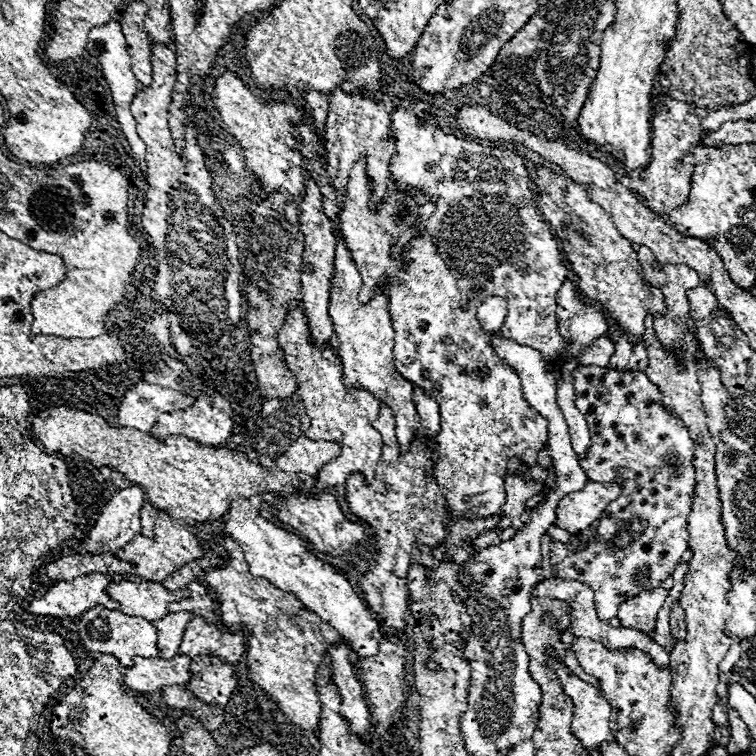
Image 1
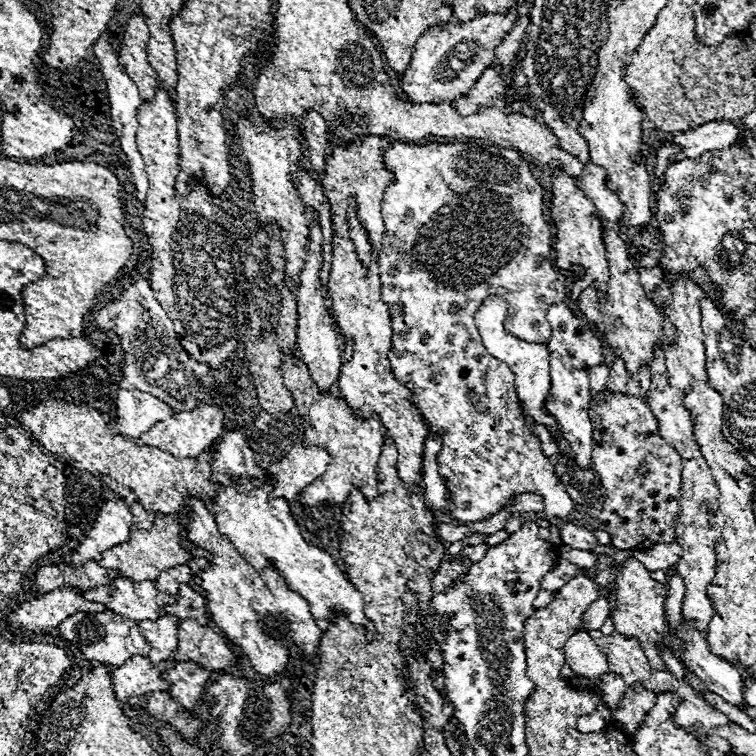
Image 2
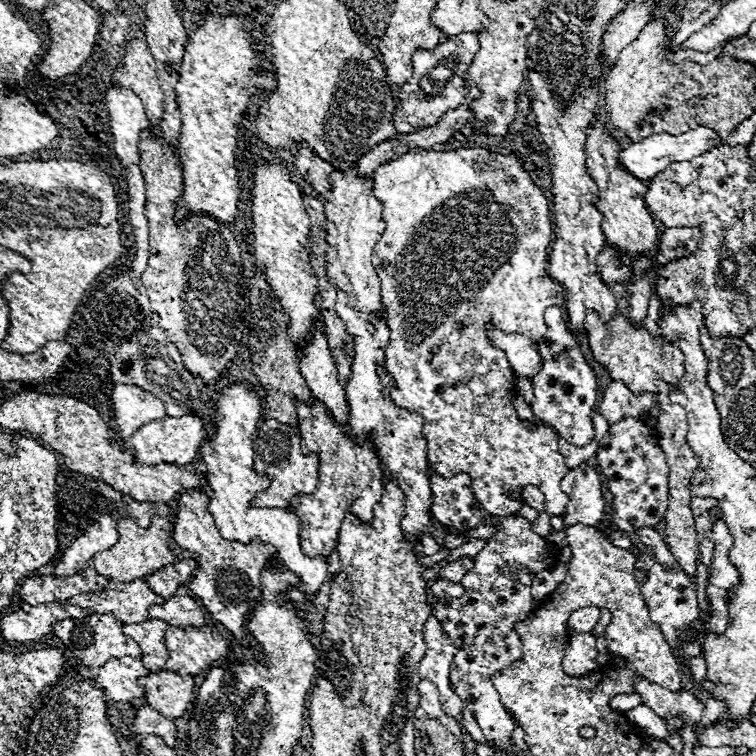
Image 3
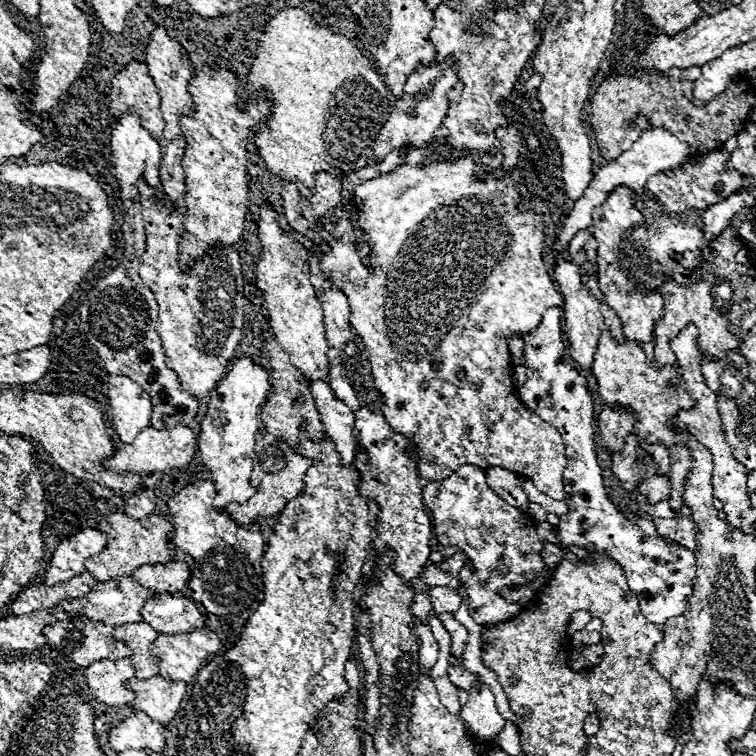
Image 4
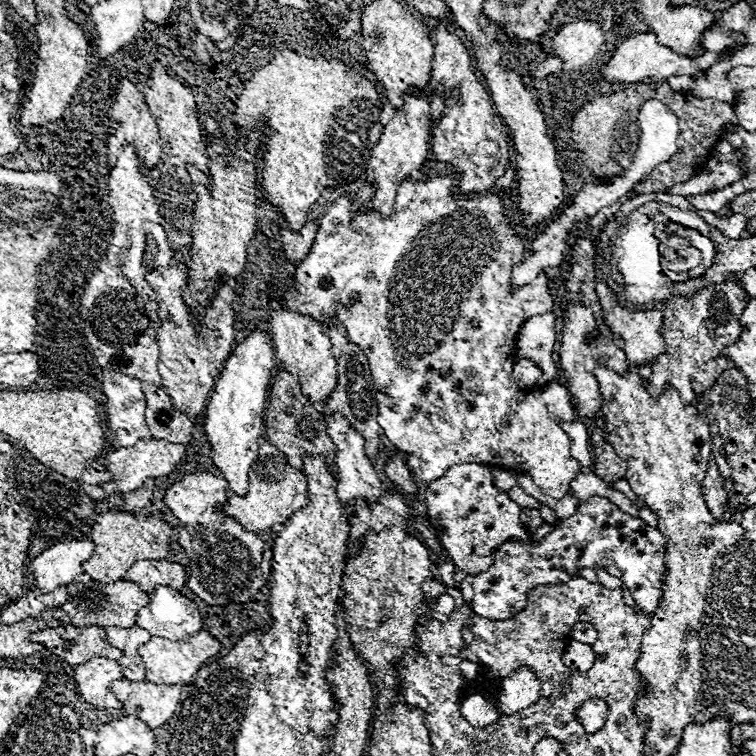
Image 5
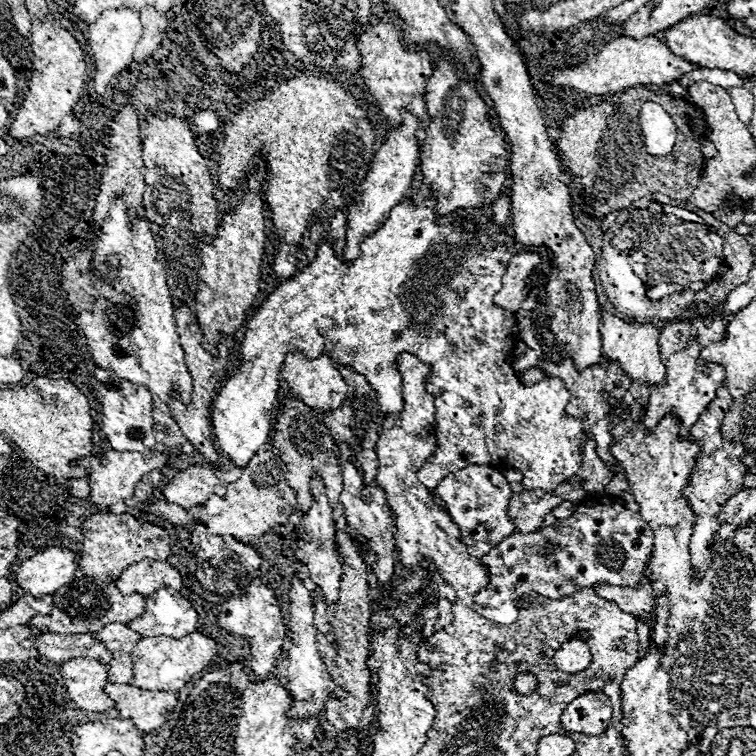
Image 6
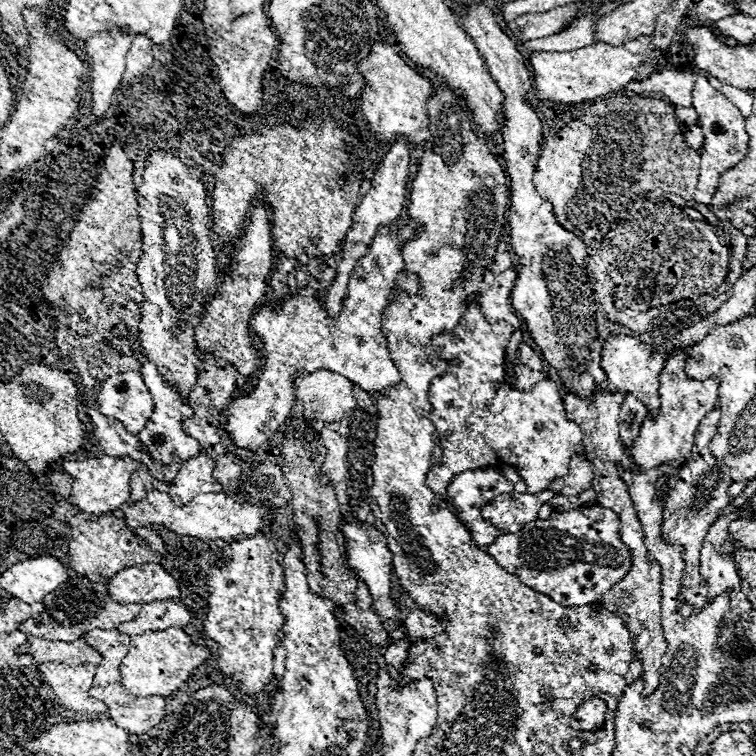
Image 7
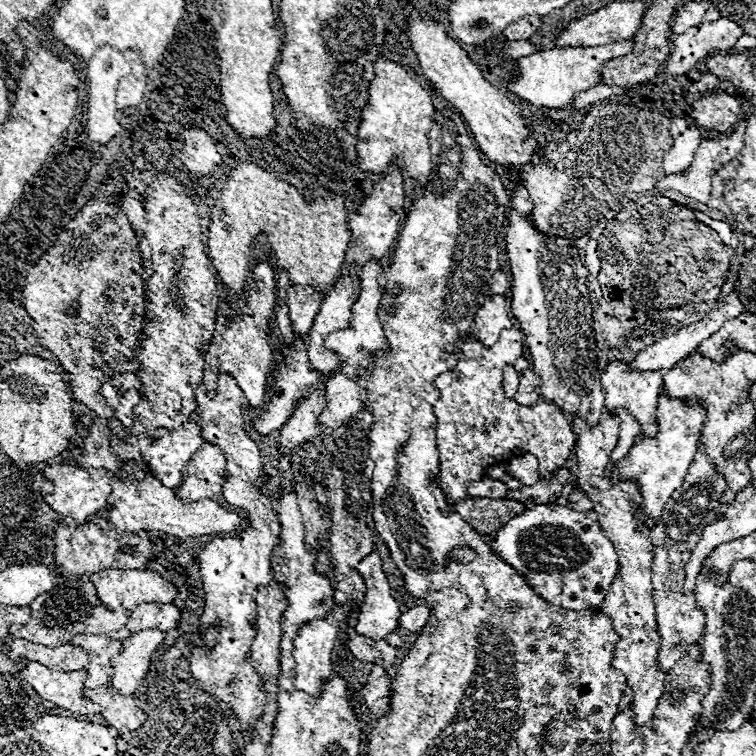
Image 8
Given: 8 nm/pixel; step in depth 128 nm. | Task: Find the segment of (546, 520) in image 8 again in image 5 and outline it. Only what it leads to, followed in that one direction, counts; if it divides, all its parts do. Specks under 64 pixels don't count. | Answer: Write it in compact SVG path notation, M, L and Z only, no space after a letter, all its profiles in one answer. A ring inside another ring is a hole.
M592 496L588 500L580 500L578 502L578 512L570 518L560 520L556 524L556 528L542 542L530 542L528 546L520 544L520 542L506 542L496 552L496 562L490 570L486 570L482 576L466 578L466 580L474 588L474 612L478 616L490 618L490 620L508 620L514 614L518 614L520 610L524 610L524 600L528 598L528 592L532 588L544 586L544 584L568 582L570 576L576 576L580 568L584 568L584 566L592 568L592 566L600 564L612 576L616 576L624 582L624 586L630 590L636 606L644 614L654 614L658 610L660 600L662 600L662 586L664 586L664 578L666 578L664 552L666 552L666 538L658 528L648 526L640 518L632 518L632 516L624 514L618 506L614 506L606 498Z

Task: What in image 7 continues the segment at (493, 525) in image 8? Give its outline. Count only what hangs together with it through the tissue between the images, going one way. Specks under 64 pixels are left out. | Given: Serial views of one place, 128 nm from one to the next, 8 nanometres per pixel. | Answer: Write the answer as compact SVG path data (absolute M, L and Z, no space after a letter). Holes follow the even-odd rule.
M544 490L540 494L502 494L500 498L482 508L482 516L494 526L500 526L500 532L516 532L524 524L534 522L538 518L540 506L550 502L554 496L558 496L554 490Z

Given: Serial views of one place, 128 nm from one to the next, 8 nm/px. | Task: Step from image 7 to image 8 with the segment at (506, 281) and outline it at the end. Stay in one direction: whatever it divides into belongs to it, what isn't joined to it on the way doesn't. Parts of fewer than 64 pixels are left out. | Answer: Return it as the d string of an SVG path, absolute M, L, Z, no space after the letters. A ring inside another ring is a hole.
M504 294L488 296L484 306L476 314L476 322L472 324L472 332L484 342L484 346L492 346L502 328L512 328L510 320L510 302L506 302Z

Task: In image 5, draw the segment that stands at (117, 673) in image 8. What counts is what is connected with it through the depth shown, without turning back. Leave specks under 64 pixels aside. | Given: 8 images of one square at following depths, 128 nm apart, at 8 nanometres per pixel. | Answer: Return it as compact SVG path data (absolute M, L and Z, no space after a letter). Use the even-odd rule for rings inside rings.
M200 630L188 638L182 638L178 642L172 642L168 638L152 636L150 642L140 646L140 656L146 666L146 680L154 684L190 684L196 676L196 672L202 668L202 664L220 652L220 642L206 630Z

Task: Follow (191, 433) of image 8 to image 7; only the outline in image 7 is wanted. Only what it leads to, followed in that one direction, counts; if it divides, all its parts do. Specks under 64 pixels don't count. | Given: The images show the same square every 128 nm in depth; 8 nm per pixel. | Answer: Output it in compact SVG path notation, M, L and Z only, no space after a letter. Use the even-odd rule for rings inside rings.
M142 350L140 354L136 354L136 356L138 356L140 364L142 364L140 376L144 378L144 384L148 386L148 390L150 390L150 394L152 394L152 398L154 398L154 414L152 414L152 418L150 418L150 424L140 432L140 440L146 444L148 452L152 454L152 458L154 458L154 460L160 460L160 462L164 464L164 468L166 468L166 470L164 470L166 480L172 482L174 476L178 474L180 466L182 466L188 458L192 458L192 456L196 456L196 454L200 452L200 444L198 444L194 438L190 438L188 434L184 434L182 428L180 428L180 422L182 422L184 412L192 412L192 408L190 408L190 404L180 396L178 388L176 388L176 386L170 386L170 384L160 376L158 366L156 366L154 362L150 362L150 358L146 358L144 350Z

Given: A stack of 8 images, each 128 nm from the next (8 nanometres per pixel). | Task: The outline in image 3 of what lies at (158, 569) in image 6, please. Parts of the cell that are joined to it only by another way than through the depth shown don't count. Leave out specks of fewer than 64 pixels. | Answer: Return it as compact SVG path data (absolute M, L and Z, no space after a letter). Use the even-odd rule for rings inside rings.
M190 558L190 560L182 560L178 564L164 566L164 568L156 570L154 574L146 576L144 580L148 582L148 586L152 586L152 590L158 596L170 598L176 592L176 588L184 586L192 578L192 574L194 574L196 568L198 568L198 562Z

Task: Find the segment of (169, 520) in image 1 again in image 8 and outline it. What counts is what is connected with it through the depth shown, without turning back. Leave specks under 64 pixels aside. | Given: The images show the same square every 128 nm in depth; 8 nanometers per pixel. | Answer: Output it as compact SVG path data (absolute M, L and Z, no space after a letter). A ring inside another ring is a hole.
M94 516L88 522L80 526L70 526L64 520L60 520L58 530L54 530L54 562L70 574L96 574L96 570L104 570L108 566L136 566L146 568L146 562L152 554L152 542L148 532L132 534L132 532L118 532L114 526L102 518Z

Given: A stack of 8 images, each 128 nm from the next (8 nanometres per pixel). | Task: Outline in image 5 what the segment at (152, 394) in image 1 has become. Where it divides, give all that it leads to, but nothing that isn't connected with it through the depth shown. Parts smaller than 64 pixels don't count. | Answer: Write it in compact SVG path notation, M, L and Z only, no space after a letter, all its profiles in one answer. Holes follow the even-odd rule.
M104 370L102 392L106 396L104 405L108 417L107 425L116 434L116 440L118 440L120 446L128 448L128 446L134 446L142 438L150 438L150 430L148 430L146 418L144 418L146 396L142 392L142 384L136 378L114 372L114 370Z

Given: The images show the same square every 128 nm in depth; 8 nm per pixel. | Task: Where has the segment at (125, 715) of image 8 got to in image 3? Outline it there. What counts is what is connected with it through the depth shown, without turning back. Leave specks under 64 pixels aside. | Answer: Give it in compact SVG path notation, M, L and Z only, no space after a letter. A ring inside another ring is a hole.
M160 670L140 678L146 690L146 702L166 718L180 718L198 690L194 676L180 676L172 670Z

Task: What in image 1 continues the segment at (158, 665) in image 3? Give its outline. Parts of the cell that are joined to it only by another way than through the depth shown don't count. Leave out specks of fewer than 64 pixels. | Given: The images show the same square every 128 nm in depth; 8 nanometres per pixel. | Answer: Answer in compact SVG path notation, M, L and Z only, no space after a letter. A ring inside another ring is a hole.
M176 612L176 614L166 614L164 618L154 622L154 626L158 630L160 658L174 658L178 654L184 630L190 620L192 620L192 614Z

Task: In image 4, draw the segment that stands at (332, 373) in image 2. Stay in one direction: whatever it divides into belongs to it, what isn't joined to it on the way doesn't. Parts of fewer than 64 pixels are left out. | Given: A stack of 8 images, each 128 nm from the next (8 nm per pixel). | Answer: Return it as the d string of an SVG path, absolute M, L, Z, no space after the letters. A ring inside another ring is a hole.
M326 380L310 382L310 390L312 390L314 402L318 406L320 418L324 422L326 434L336 444L336 450L340 452L342 464L344 466L352 464L354 450L356 450L356 440L352 436L352 428L354 428L352 410L348 410L348 406L334 396L334 392Z

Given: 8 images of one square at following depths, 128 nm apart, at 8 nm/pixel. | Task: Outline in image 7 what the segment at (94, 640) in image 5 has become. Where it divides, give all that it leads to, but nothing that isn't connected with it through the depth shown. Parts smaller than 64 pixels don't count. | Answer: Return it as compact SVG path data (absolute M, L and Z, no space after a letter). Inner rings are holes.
M30 636L24 646L20 646L22 654L32 654L36 662L64 662L64 664L100 664L102 654L88 646L84 638L76 638L74 642L54 642Z

